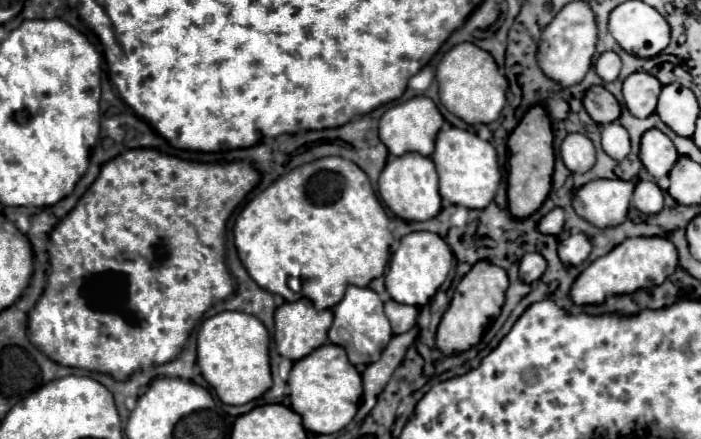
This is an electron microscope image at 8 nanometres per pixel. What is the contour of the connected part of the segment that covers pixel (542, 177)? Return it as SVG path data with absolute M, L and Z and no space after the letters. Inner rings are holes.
M531 107L527 115L521 119L521 123L515 127L515 131L509 135L509 213L515 219L527 219L533 215L543 201L547 199L547 193L551 191L551 175L553 175L553 131L549 115L543 107Z

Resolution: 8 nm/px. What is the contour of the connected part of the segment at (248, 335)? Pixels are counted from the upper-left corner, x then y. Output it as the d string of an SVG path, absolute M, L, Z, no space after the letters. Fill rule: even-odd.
M221 311L203 321L197 335L197 365L203 377L227 405L245 405L271 387L269 333L265 325L241 311Z

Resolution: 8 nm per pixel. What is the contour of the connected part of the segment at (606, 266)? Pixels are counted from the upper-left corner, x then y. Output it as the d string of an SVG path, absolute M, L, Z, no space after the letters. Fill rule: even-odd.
M631 237L615 251L593 261L571 285L569 297L575 305L601 305L607 297L631 295L637 289L661 285L677 269L677 251L669 239L663 237Z

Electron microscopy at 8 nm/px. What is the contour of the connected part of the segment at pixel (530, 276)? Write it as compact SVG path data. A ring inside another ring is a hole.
M527 253L521 259L521 267L519 267L519 275L525 283L533 283L537 279L541 279L541 275L547 269L547 261L539 255L539 253Z

